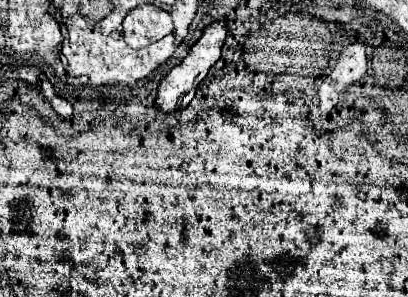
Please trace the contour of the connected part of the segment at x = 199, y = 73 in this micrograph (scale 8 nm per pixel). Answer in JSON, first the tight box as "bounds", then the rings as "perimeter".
{"bounds":[156,20,228,112],"perimeter":[[[218,20],[214,24],[210,24],[200,40],[190,48],[188,56],[178,64],[174,66],[160,82],[158,86],[158,98],[156,98],[156,106],[162,110],[162,112],[174,112],[174,110],[180,110],[180,108],[186,108],[190,104],[190,100],[194,98],[196,94],[196,88],[198,84],[206,78],[208,70],[220,60],[220,50],[224,46],[224,40],[226,40],[226,34],[228,34],[228,20]]]}

